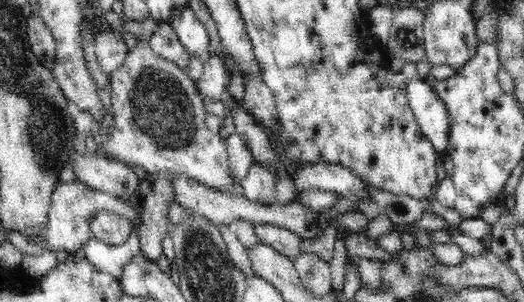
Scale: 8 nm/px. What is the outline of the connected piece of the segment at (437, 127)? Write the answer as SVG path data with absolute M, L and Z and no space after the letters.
M410 77L406 84L408 106L414 111L420 131L432 143L437 152L446 151L448 146L448 107L444 106L436 91L425 79Z

